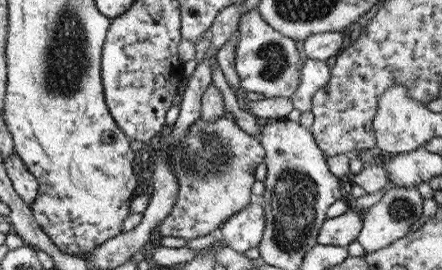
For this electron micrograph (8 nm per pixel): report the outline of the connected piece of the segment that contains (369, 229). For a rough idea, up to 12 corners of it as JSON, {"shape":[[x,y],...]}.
{"shape":[[393,186],[362,211],[364,252],[405,236],[423,216],[415,186]]}

